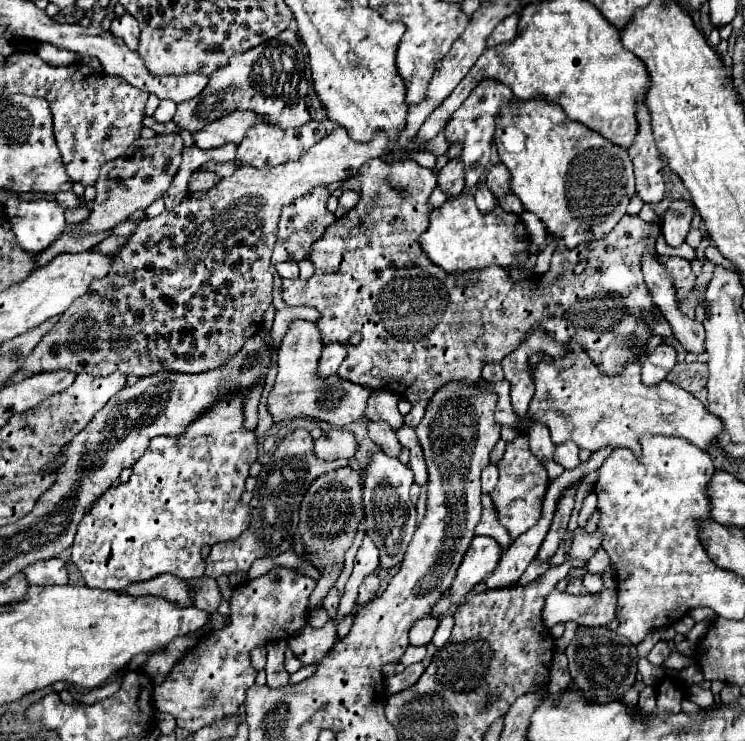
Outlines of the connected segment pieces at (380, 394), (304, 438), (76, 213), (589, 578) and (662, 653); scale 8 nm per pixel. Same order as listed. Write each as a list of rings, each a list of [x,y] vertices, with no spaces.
[[[374,391],[374,395],[370,395],[370,403],[366,403],[366,417],[370,421],[386,421],[392,429],[398,429],[404,419],[398,411],[398,395],[394,395],[392,391]]]
[[[296,429],[288,437],[284,437],[268,463],[258,473],[258,483],[254,487],[254,497],[250,501],[252,523],[250,527],[232,541],[222,541],[212,547],[212,555],[206,557],[204,577],[218,579],[220,575],[230,575],[234,571],[248,571],[256,559],[262,557],[278,557],[288,551],[294,541],[294,531],[298,527],[298,509],[304,493],[310,483],[328,471],[349,465],[349,459],[324,461],[314,455],[314,441],[306,429]]]
[[[78,207],[78,209],[66,209],[66,223],[80,227],[86,221],[86,215],[90,215],[88,207]]]
[[[586,571],[586,573],[584,573],[584,587],[586,587],[588,591],[592,591],[592,593],[598,593],[598,591],[604,587],[602,575],[600,575],[600,573],[590,573],[590,571]]]
[[[658,641],[652,651],[648,653],[648,661],[650,661],[652,665],[662,665],[662,661],[664,661],[666,657],[668,657],[668,645],[666,645],[666,641]]]

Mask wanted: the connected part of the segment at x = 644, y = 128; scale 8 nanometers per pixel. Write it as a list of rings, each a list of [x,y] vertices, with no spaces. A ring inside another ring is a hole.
[[[644,101],[638,103],[636,119],[638,119],[638,135],[630,145],[630,159],[634,163],[634,173],[636,173],[636,195],[644,203],[660,203],[666,191],[662,157],[654,143],[650,113]]]

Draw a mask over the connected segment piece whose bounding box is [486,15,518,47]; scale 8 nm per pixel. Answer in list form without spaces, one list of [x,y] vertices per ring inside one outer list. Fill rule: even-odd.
[[[510,15],[506,17],[502,23],[496,25],[496,29],[490,33],[488,41],[486,41],[486,47],[496,47],[500,43],[506,43],[506,41],[512,41],[514,35],[516,35],[516,27],[518,27],[518,15]]]

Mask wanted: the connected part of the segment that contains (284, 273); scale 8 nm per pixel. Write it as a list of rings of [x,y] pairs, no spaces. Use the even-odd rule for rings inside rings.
[[[276,263],[276,271],[282,279],[298,279],[298,263]]]

